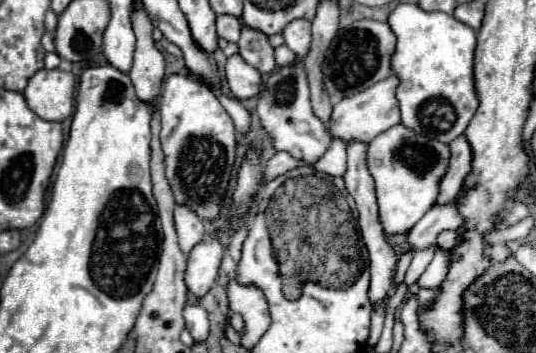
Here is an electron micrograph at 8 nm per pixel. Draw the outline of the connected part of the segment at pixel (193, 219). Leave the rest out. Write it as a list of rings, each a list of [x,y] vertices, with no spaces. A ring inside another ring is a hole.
[[[176,203],[174,223],[176,223],[176,233],[178,233],[178,243],[180,243],[180,249],[184,253],[190,253],[190,247],[200,243],[204,239],[204,235],[206,235],[202,219],[188,205]]]

